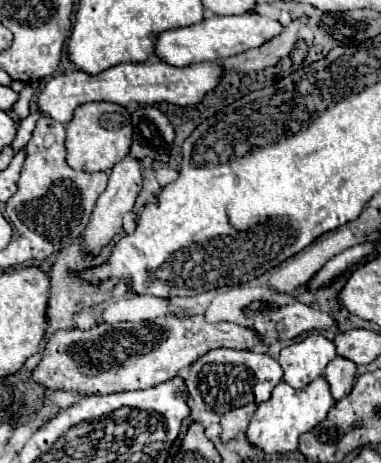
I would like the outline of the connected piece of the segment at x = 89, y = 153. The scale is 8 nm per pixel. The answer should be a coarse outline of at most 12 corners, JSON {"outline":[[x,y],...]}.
{"outline":[[111,102],[79,106],[67,164],[113,168],[129,154],[131,116]]}

